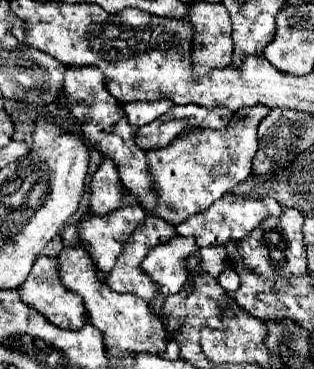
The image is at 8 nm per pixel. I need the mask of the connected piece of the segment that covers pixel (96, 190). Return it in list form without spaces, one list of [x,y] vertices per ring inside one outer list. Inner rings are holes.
[[[104,157],[90,181],[88,211],[96,215],[104,215],[104,213],[118,211],[122,207],[132,207],[136,203],[146,211],[146,207],[134,197],[134,193],[126,189],[124,183],[120,181],[116,163],[112,163],[110,157]]]

